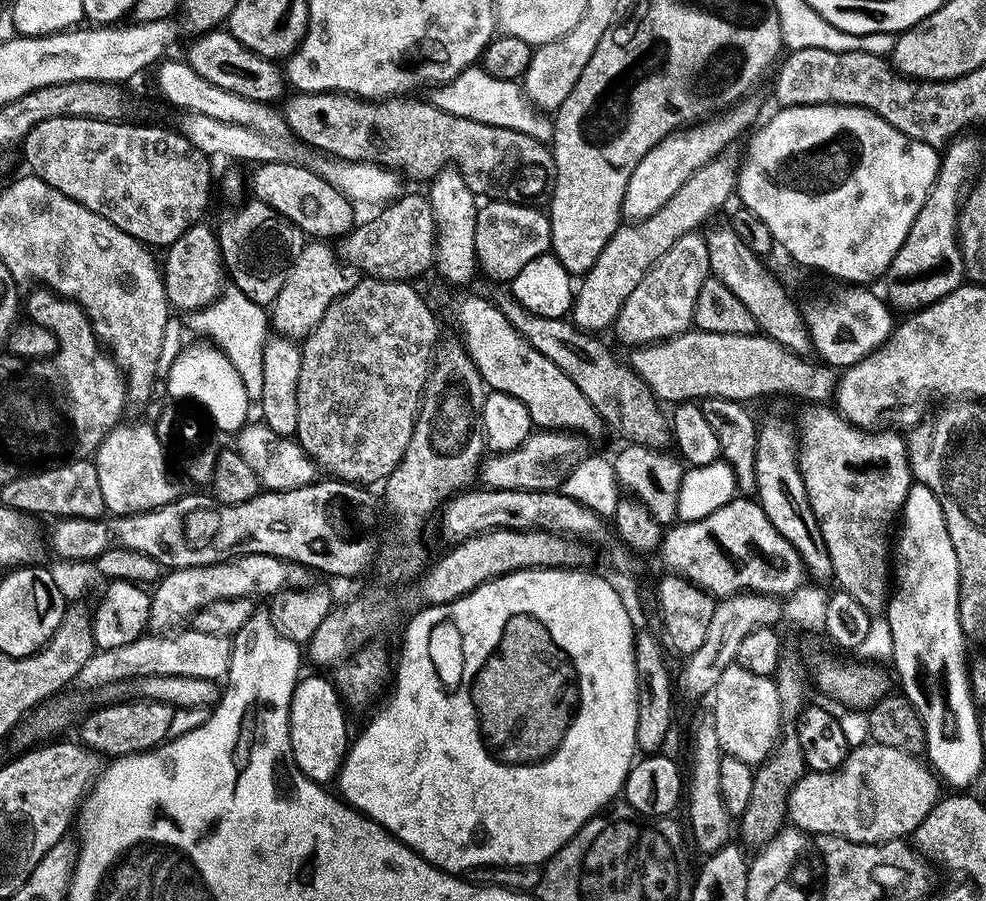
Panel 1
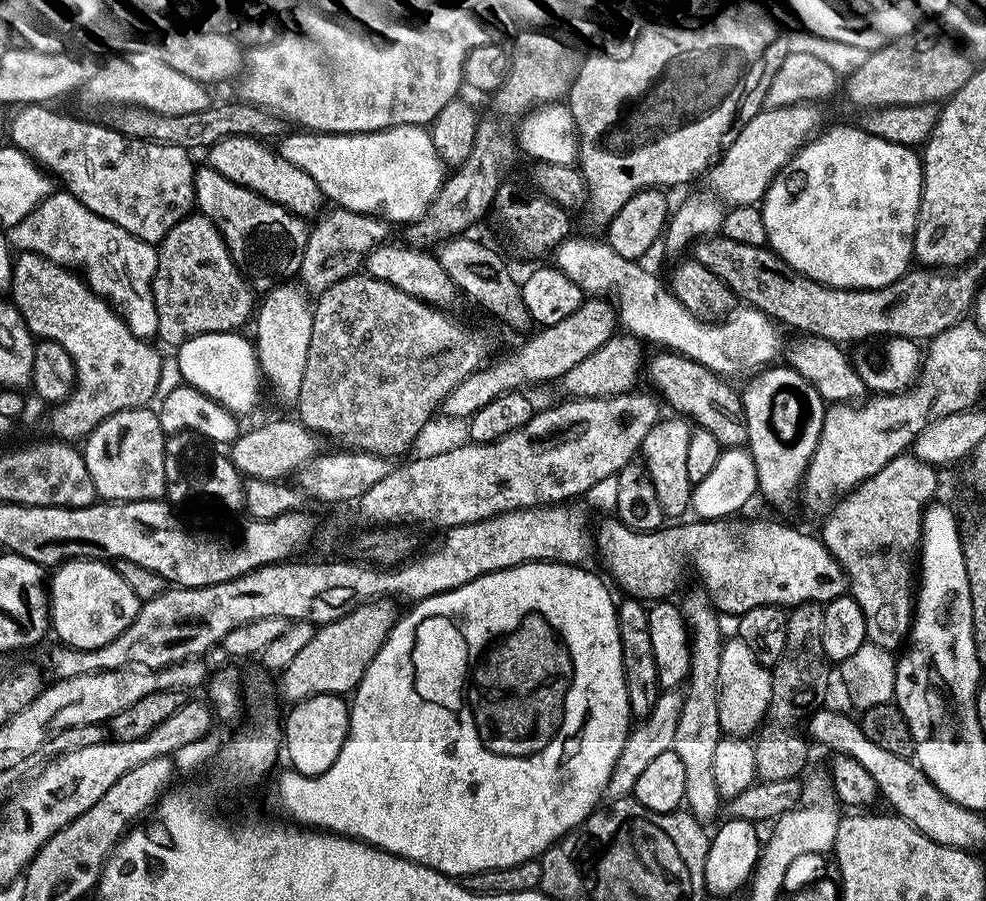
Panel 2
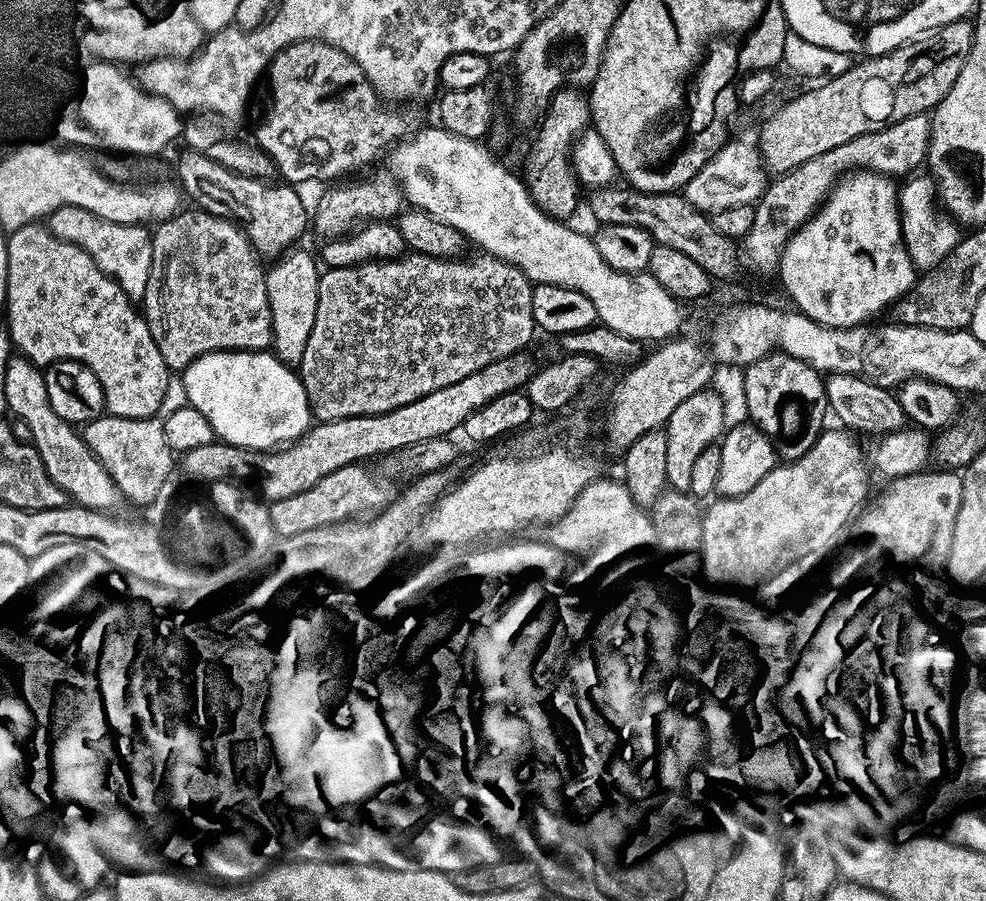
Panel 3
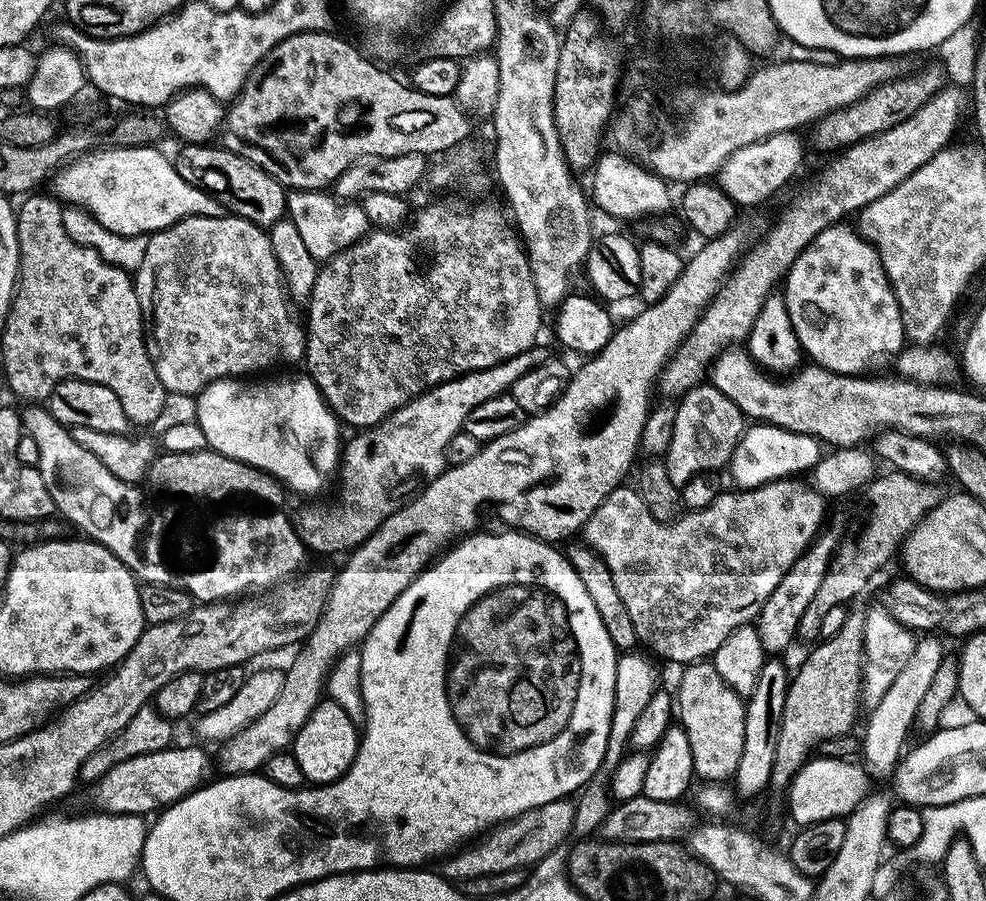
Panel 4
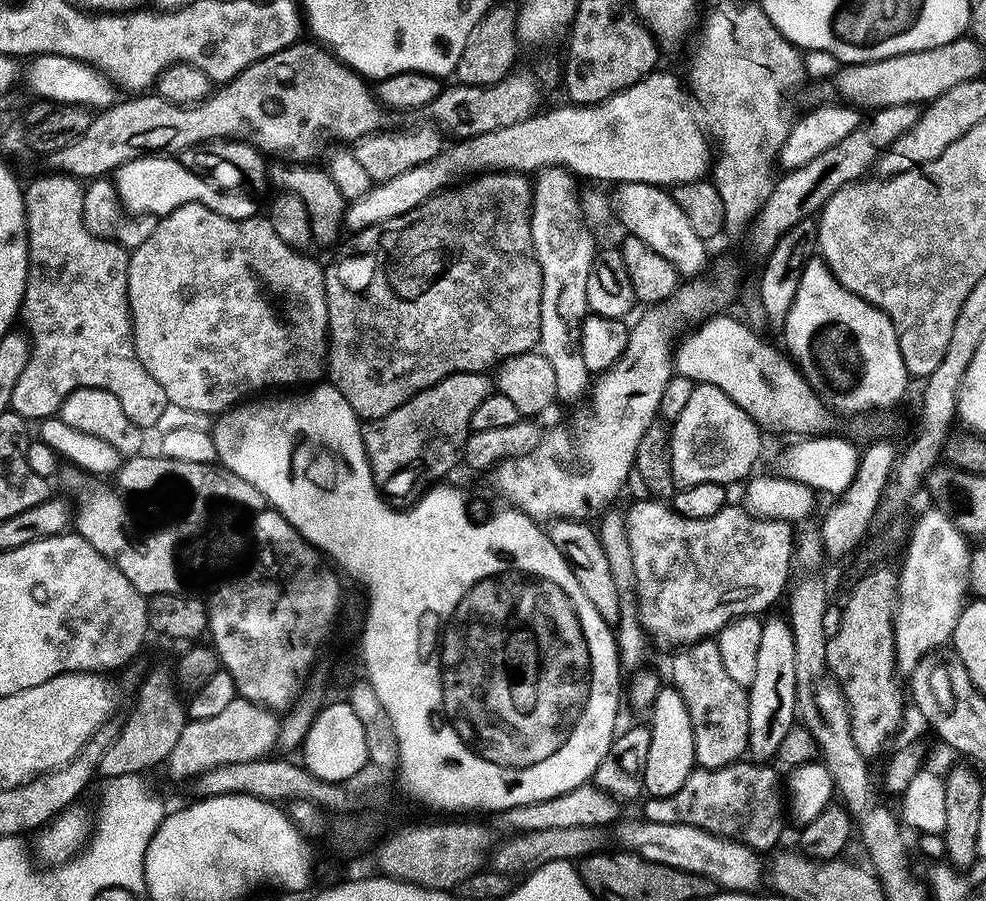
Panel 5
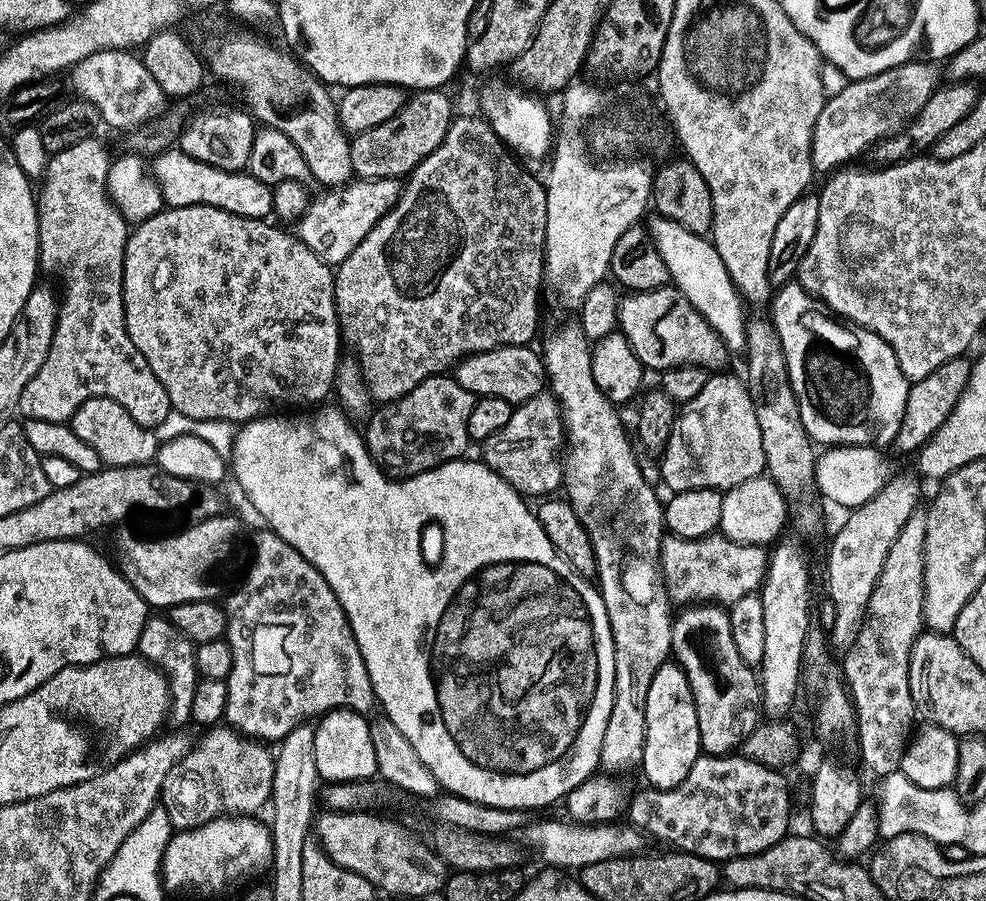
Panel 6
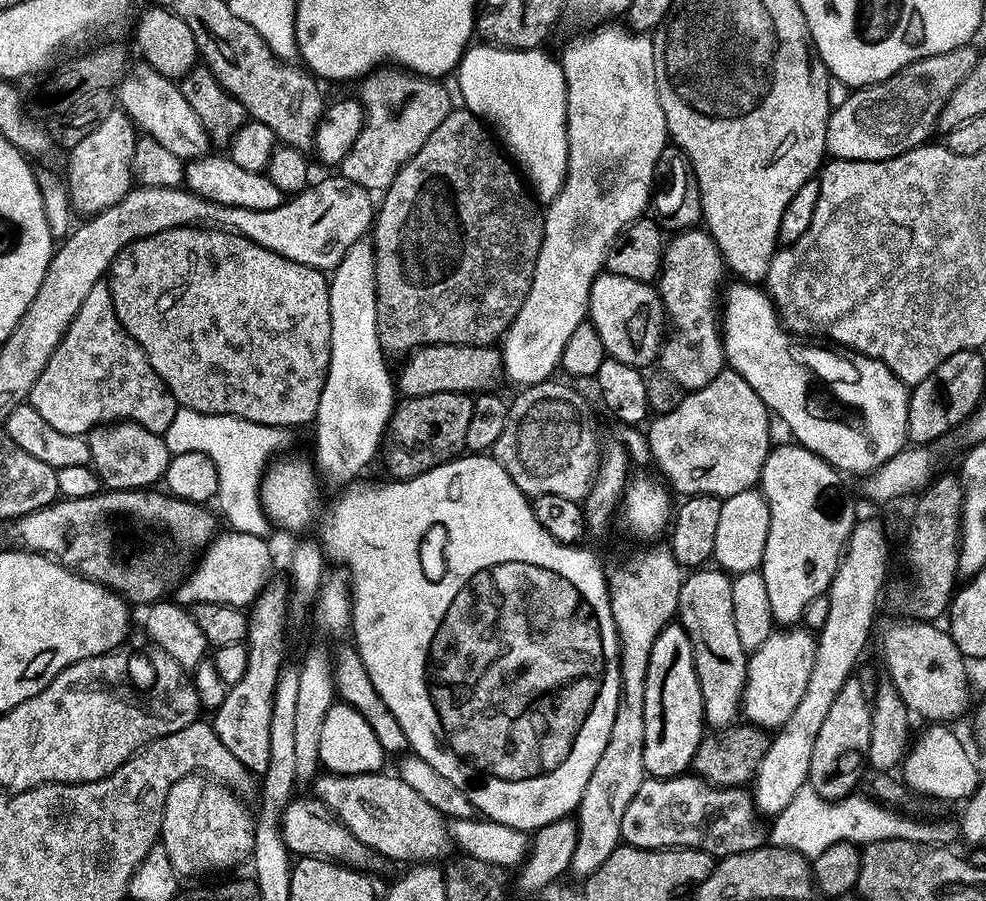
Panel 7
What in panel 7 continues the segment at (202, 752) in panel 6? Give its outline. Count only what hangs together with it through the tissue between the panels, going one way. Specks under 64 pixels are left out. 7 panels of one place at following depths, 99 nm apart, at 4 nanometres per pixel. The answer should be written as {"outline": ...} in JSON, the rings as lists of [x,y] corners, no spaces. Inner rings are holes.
{"outline":[[[203,775],[183,776],[172,784],[163,804],[160,846],[179,877],[192,876],[207,868],[230,868],[252,855],[256,837],[252,814],[225,785],[207,780]]]}

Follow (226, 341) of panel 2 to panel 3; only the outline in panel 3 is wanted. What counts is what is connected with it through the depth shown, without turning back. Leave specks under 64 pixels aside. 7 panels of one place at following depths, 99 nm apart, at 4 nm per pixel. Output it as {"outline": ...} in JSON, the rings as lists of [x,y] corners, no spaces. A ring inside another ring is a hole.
{"outline":[[[271,351],[207,352],[190,362],[188,368],[183,369],[182,379],[189,405],[197,408],[202,418],[210,422],[213,437],[223,440],[225,444],[253,448],[256,452],[267,452],[291,444],[299,436],[303,436],[314,423],[306,390],[299,375],[289,365],[283,364]]]}

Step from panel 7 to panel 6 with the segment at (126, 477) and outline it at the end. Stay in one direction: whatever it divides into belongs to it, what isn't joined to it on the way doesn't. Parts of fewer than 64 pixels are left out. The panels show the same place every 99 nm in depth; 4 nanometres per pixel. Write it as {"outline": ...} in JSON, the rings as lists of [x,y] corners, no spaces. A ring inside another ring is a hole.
{"outline":[[[90,398],[78,406],[72,415],[70,426],[86,446],[94,446],[98,450],[101,465],[110,468],[125,468],[139,464],[151,464],[156,459],[158,441],[156,433],[146,426],[138,426],[130,414],[118,402],[110,398]]]}

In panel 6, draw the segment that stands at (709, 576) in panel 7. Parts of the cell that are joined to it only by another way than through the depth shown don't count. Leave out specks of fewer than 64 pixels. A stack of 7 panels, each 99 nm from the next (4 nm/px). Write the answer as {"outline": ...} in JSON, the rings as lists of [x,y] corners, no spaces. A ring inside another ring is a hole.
{"outline":[[[719,603],[681,607],[672,621],[671,655],[683,668],[692,691],[701,749],[709,756],[735,753],[762,722],[762,701],[753,665],[746,663],[734,646],[728,612]]]}

